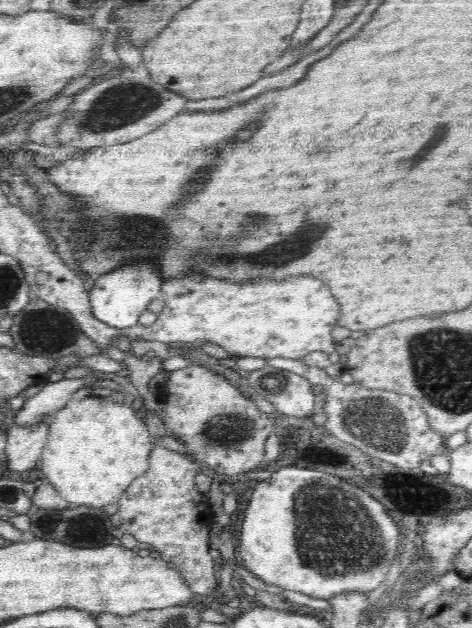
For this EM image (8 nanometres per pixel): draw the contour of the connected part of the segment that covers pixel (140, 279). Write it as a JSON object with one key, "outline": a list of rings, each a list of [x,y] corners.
{"outline":[[[130,264],[130,266],[116,267],[106,274],[96,277],[95,284],[89,292],[92,315],[104,324],[127,330],[139,324],[142,312],[146,306],[161,296],[160,268],[156,264]]]}

